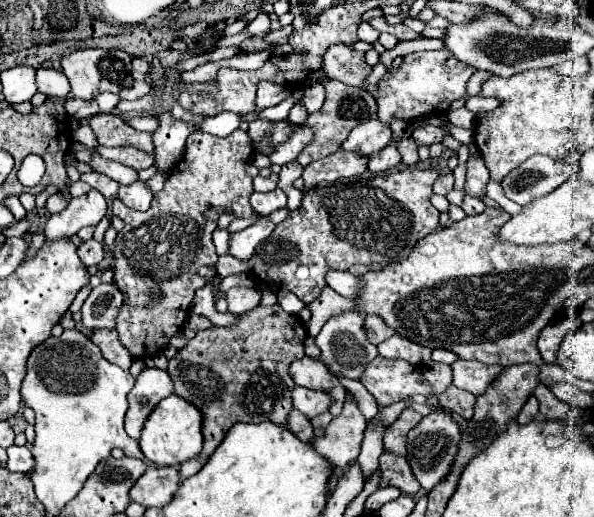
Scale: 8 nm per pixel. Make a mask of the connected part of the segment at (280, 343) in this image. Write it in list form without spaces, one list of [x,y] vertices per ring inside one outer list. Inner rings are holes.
[[[280,305],[256,307],[242,317],[238,315],[236,323],[230,327],[210,327],[196,333],[196,337],[170,359],[168,373],[174,381],[174,393],[194,403],[204,413],[204,449],[194,461],[178,465],[180,481],[202,469],[234,423],[274,421],[286,425],[294,389],[288,367],[292,361],[304,357],[306,337],[306,325]]]

